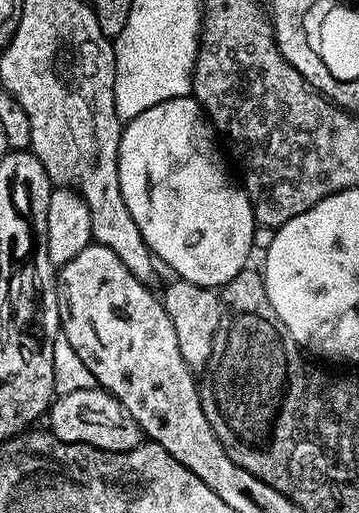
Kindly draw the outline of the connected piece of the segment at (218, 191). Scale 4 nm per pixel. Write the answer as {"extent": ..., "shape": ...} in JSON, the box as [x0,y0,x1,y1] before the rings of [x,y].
{"extent":[119,95,256,288],"shape":[[[191,95],[160,102],[127,121],[121,129],[119,188],[149,251],[168,264],[179,279],[208,288],[223,287],[247,267],[256,231],[248,194],[230,178],[225,161],[215,129],[206,121],[202,107]]]}

